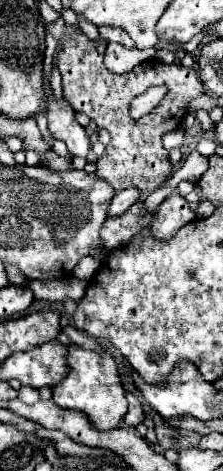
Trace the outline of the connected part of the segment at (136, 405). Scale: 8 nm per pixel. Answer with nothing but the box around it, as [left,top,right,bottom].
[124,394,144,426]

